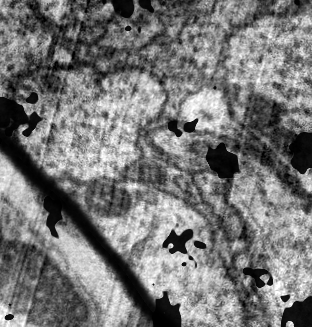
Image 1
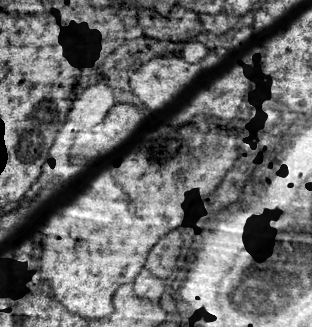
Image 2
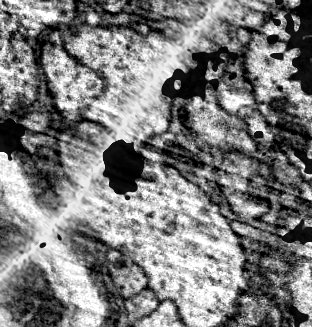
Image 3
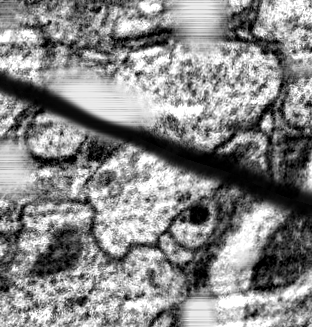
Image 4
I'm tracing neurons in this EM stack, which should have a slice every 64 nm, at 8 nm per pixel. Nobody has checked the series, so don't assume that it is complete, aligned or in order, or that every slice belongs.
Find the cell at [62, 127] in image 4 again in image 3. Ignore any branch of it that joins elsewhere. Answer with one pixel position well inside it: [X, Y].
[233, 177]

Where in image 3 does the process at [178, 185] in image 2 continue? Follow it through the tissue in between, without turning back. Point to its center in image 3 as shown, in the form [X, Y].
[137, 205]

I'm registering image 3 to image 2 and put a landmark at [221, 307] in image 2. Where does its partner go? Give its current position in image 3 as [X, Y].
[76, 323]

